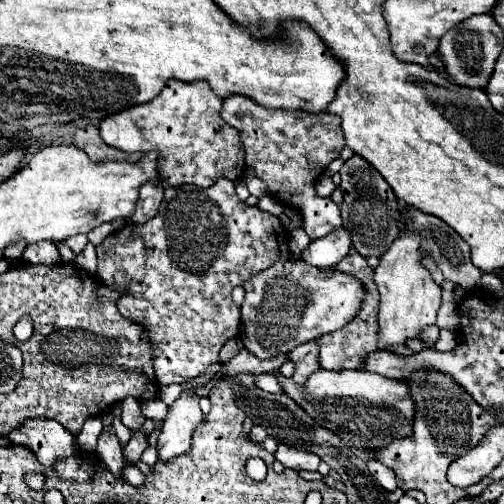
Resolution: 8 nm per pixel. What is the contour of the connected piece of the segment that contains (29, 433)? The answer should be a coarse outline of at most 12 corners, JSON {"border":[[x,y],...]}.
{"border":[[26,419],[8,439],[30,447],[44,467],[78,449],[54,419]]}

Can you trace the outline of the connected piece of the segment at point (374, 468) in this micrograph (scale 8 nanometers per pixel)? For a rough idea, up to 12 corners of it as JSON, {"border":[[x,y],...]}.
{"border":[[372,459],[368,463],[374,477],[386,491],[396,485],[394,471]]}

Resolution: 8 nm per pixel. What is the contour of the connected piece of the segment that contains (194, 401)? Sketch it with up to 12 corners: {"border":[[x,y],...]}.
{"border":[[194,391],[170,407],[158,437],[160,459],[188,451],[204,421]]}

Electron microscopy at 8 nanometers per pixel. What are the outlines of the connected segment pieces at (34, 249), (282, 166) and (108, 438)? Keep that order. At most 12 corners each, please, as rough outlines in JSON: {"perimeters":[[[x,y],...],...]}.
{"perimeters":[[[50,241],[32,243],[24,251],[30,265],[52,267],[60,253]],[[264,109],[220,117],[272,199],[320,239],[342,227],[316,179],[346,145],[340,117]],[[114,427],[102,429],[96,453],[114,475],[124,459]]]}

